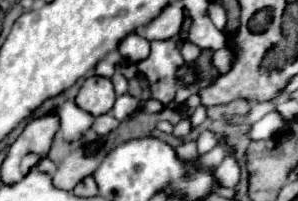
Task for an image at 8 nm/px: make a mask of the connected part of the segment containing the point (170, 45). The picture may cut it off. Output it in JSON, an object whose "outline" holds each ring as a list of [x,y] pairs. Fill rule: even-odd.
{"outline":[[[167,38],[167,40],[153,40],[149,58],[137,64],[139,72],[145,74],[151,82],[153,98],[163,102],[163,106],[169,106],[175,98],[175,90],[177,90],[175,72],[183,62],[185,60],[181,58],[177,40]]]}

